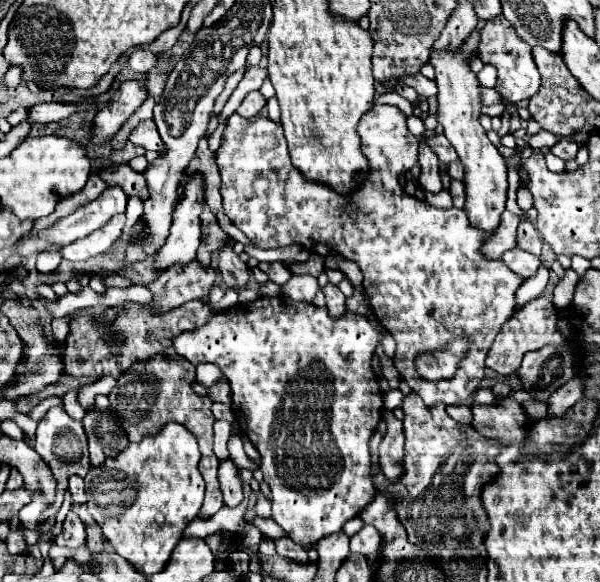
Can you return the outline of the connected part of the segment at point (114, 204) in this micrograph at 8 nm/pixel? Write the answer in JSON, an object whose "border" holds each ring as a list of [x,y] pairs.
{"border":[[[110,186],[110,188],[106,188],[96,200],[92,200],[92,202],[80,206],[74,214],[70,214],[70,216],[58,220],[54,226],[46,228],[46,230],[40,232],[38,236],[34,236],[34,238],[24,238],[24,240],[18,244],[16,250],[18,250],[20,256],[32,256],[32,254],[38,254],[38,252],[48,250],[50,246],[68,246],[68,244],[76,242],[78,238],[84,238],[84,236],[88,236],[90,232],[102,228],[114,214],[124,212],[124,210],[126,210],[126,202],[128,202],[128,198],[126,198],[126,194],[122,192],[122,188]]]}

